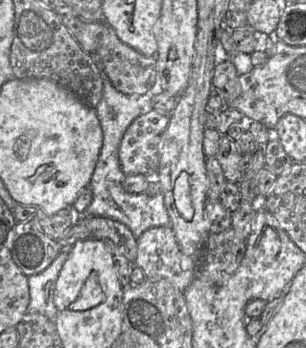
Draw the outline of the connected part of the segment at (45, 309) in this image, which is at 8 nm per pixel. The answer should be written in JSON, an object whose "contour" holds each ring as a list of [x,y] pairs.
{"contour":[[[61,251],[42,272],[28,276],[29,304],[27,312],[39,313],[55,322],[57,310],[53,294],[60,270],[67,259],[68,251]]]}

